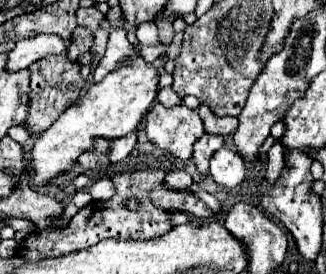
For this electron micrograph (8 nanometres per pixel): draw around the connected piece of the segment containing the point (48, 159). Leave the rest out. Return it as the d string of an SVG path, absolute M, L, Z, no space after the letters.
M135 31L127 33L127 39L131 41L131 47L135 49L135 59L121 61L119 67L105 75L103 81L93 83L83 99L79 99L75 105L71 105L47 131L41 133L41 137L33 145L31 153L31 167L35 171L35 177L31 179L35 187L47 185L49 179L57 177L59 173L69 171L77 157L93 147L93 137L125 137L133 131L137 131L143 117L153 107L153 101L157 97L159 89L159 71L165 67L165 55L157 57L153 63L147 63L141 57L139 51L139 39Z

